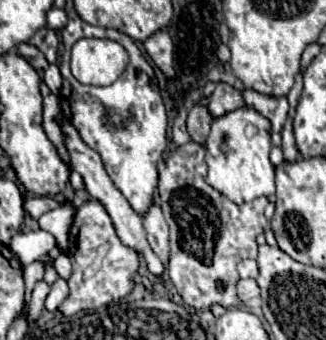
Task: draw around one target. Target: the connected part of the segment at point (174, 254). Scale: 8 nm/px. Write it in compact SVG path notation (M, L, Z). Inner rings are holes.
M189 141L167 157L165 167L159 173L159 205L171 229L171 259L167 275L189 307L207 309L213 303L239 307L241 299L235 289L239 281L237 263L257 257L255 239L267 227L263 215L267 199L259 199L259 213L253 209L253 203L235 205L233 201L223 199L223 195L205 181L207 165L203 157L203 145Z

